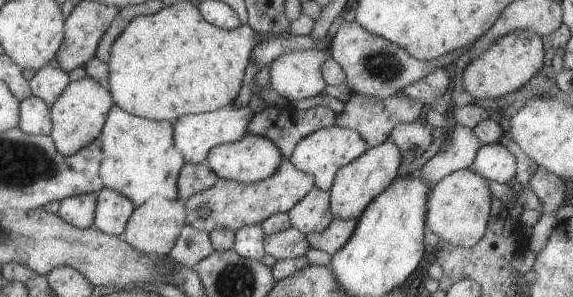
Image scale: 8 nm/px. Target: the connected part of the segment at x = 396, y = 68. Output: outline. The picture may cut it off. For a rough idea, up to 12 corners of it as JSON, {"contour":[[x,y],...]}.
{"contour":[[341,21],[332,59],[355,93],[388,97],[447,66]]}

